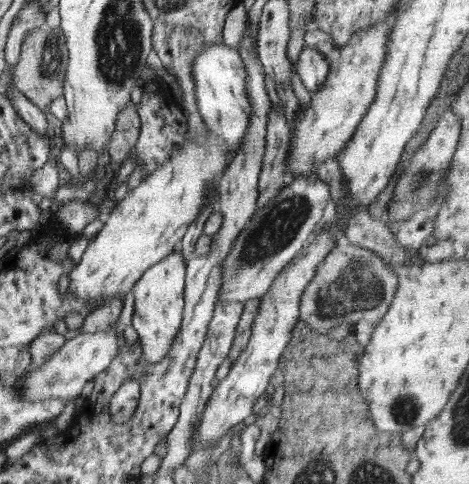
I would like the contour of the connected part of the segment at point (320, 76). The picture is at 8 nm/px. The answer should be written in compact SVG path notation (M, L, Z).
M314 48L302 49L297 60L297 73L306 90L314 95L324 85L329 73L328 61Z

